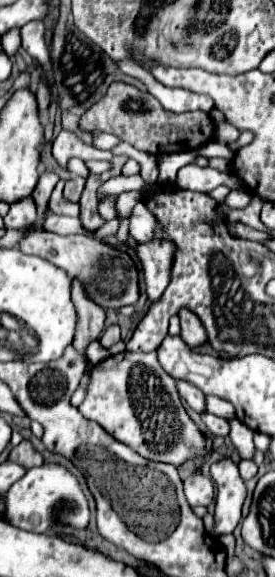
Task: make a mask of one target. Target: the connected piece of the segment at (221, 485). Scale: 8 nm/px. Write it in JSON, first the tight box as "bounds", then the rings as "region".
{"bounds":[210,459,246,537],"region":[[[222,459],[210,467],[212,479],[218,487],[216,513],[214,513],[214,537],[232,533],[242,517],[242,503],[246,499],[246,487],[232,459]]]}

